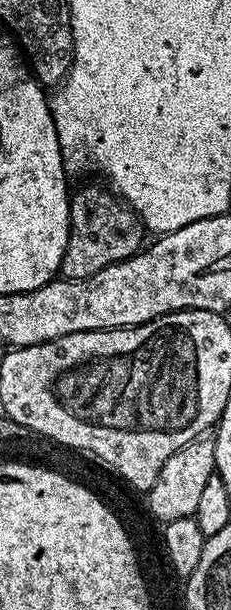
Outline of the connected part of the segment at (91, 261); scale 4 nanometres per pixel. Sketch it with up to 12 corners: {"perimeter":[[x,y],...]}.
{"perimeter":[[116,193],[69,199],[59,270],[87,279],[140,253],[147,237]]}

